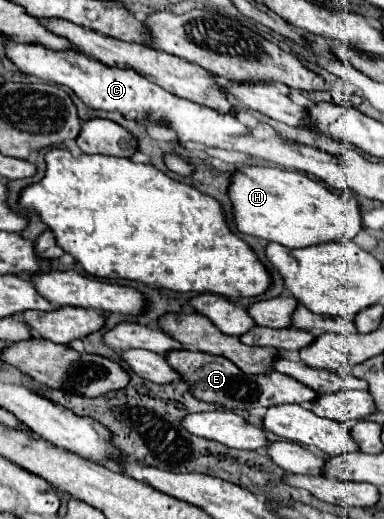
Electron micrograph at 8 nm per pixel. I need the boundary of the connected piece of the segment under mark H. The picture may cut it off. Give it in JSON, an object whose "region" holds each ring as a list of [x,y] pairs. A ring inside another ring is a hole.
{"region":[[[244,167],[234,173],[228,193],[234,205],[234,223],[240,233],[262,237],[290,249],[352,241],[356,233],[362,231],[362,215],[356,195],[326,189],[306,173],[280,167]]]}

